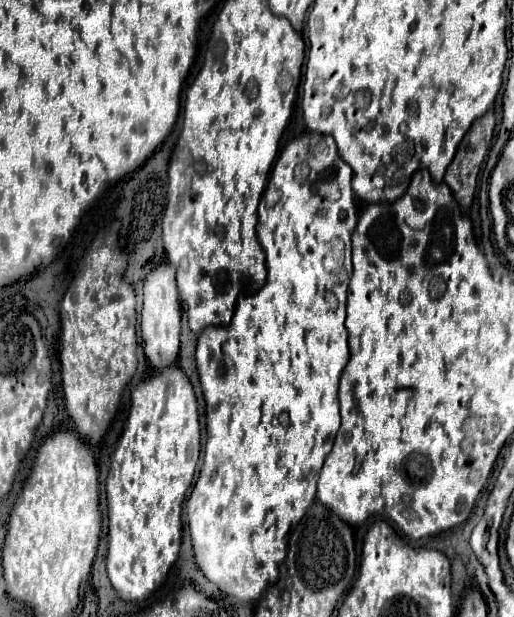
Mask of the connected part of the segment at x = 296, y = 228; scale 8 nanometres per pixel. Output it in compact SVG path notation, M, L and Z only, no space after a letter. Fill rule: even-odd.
M308 135L304 139L294 139L284 145L284 149L280 151L280 155L272 167L268 187L260 199L260 205L258 205L256 235L258 235L258 243L262 245L262 249L266 253L266 267L268 267L266 283L258 291L254 291L254 295L246 293L246 291L240 293L240 297L236 301L234 317L228 325L206 327L198 335L196 365L198 365L198 373L200 373L202 391L206 397L208 439L206 439L204 463L202 463L198 481L194 485L194 491L186 503L186 513L188 513L192 545L194 545L194 555L196 555L198 567L216 587L220 587L224 593L228 593L230 597L234 597L238 601L258 601L262 591L268 585L274 585L278 581L278 571L280 571L280 565L286 557L288 535L290 535L292 527L298 525L298 519L302 519L302 515L306 513L306 507L310 507L310 503L316 497L316 481L318 481L322 463L324 463L326 455L330 453L334 435L340 427L338 381L340 381L340 375L348 363L348 341L346 341L344 319L346 319L346 289L348 289L348 281L352 275L352 267L346 267L346 265L348 265L348 253L350 253L350 235L352 235L356 221L358 221L358 209L354 205L356 197L354 197L350 181L352 181L350 165L342 161L342 157L336 151L334 141L330 141L328 137L324 139L320 135L316 135L316 137Z

